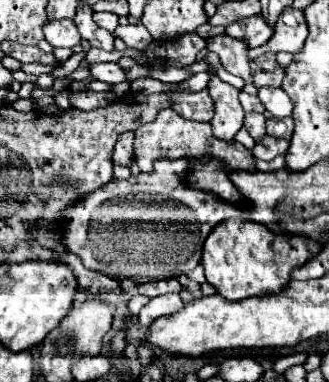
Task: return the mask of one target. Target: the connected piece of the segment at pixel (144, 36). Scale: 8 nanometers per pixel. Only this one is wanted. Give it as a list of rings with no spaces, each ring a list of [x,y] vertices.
[[[127,24],[127,26],[119,26],[115,30],[115,36],[121,36],[125,40],[127,46],[131,48],[139,48],[139,50],[145,50],[149,46],[149,42],[153,40],[147,32],[145,26],[133,26],[133,24]]]

